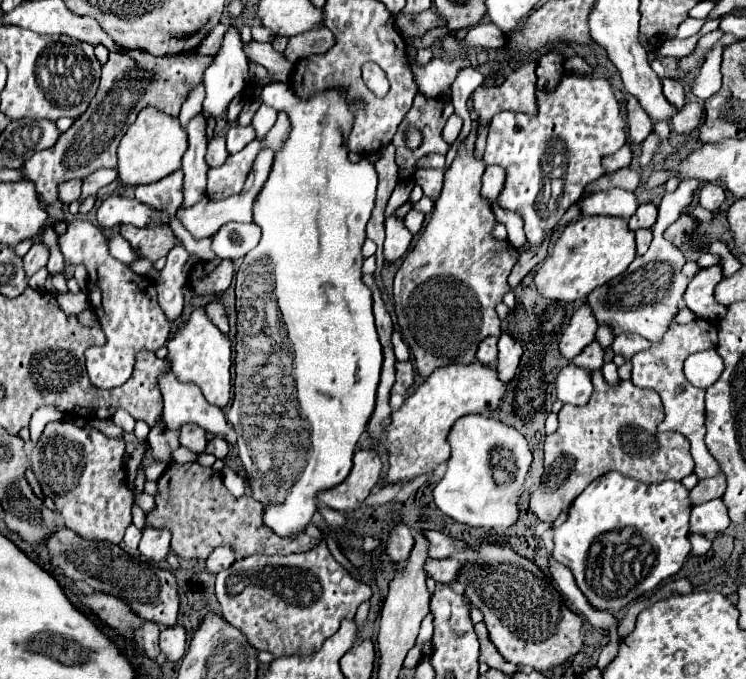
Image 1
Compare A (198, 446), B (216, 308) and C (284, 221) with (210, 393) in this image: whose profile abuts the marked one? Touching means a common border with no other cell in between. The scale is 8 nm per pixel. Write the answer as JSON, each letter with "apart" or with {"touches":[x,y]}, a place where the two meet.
{"A":"apart","B":{"touches":[212,322]},"C":{"touches":[232,367]}}

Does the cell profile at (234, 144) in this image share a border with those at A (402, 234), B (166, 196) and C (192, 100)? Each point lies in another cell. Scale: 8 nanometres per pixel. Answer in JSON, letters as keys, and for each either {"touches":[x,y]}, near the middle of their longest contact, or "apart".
{"A":"apart","B":"apart","C":"apart"}

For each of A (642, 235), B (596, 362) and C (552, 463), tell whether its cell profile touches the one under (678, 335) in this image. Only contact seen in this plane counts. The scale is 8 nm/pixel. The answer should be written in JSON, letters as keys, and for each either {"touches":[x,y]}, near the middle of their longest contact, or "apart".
{"A":"apart","B":"apart","C":{"touches":[662,420]}}

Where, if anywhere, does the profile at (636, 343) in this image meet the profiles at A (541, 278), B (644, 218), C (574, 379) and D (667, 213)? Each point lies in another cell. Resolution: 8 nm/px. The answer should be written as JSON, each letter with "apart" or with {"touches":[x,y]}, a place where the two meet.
{"A":"apart","B":"apart","C":"apart","D":{"touches":[636,334]}}

